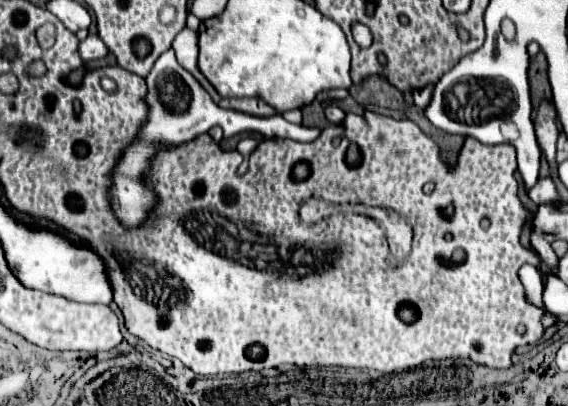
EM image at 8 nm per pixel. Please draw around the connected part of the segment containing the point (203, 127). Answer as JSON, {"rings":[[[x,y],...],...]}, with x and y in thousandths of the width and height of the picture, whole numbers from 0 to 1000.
{"rings":[[[305,121],[287,131],[273,150],[273,160],[255,200],[259,200],[259,234],[255,234],[259,298],[252,298],[252,308],[241,328],[241,347],[231,347],[231,357],[220,362],[220,372],[210,382],[202,411],[192,426],[192,441],[195,441],[192,505],[195,505],[195,520],[202,525],[202,534],[210,539],[210,549],[224,564],[248,559],[280,500],[280,480],[273,475],[273,466],[266,466],[259,431],[266,426],[269,392],[287,367],[305,367],[308,357],[326,357],[329,347],[340,347],[343,337],[364,328],[379,308],[393,313],[393,333],[400,342],[417,328],[428,328],[428,323],[452,323],[467,337],[509,337],[519,347],[555,347],[565,328],[565,318],[558,318],[558,313],[516,308],[516,303],[502,298],[495,283],[452,288],[452,283],[435,283],[435,278],[410,273],[410,268],[389,268],[382,254],[375,254],[375,244],[354,214],[354,204],[312,155]]]}

